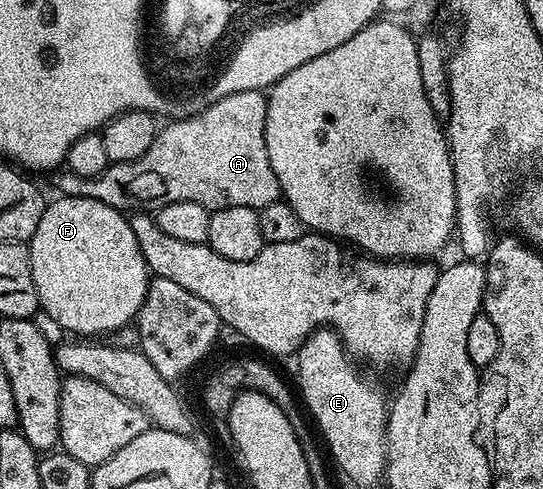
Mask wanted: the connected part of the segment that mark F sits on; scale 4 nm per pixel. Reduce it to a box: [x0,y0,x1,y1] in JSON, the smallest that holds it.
[28,196,151,335]

